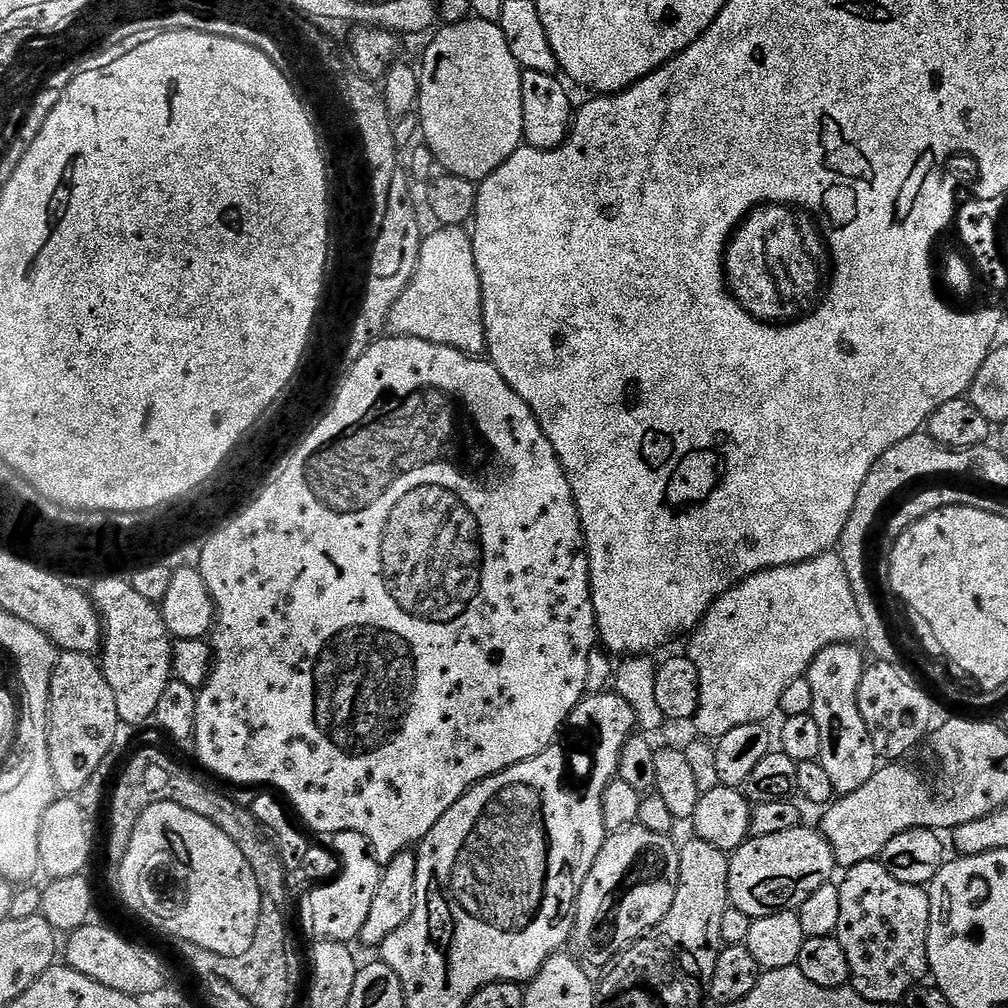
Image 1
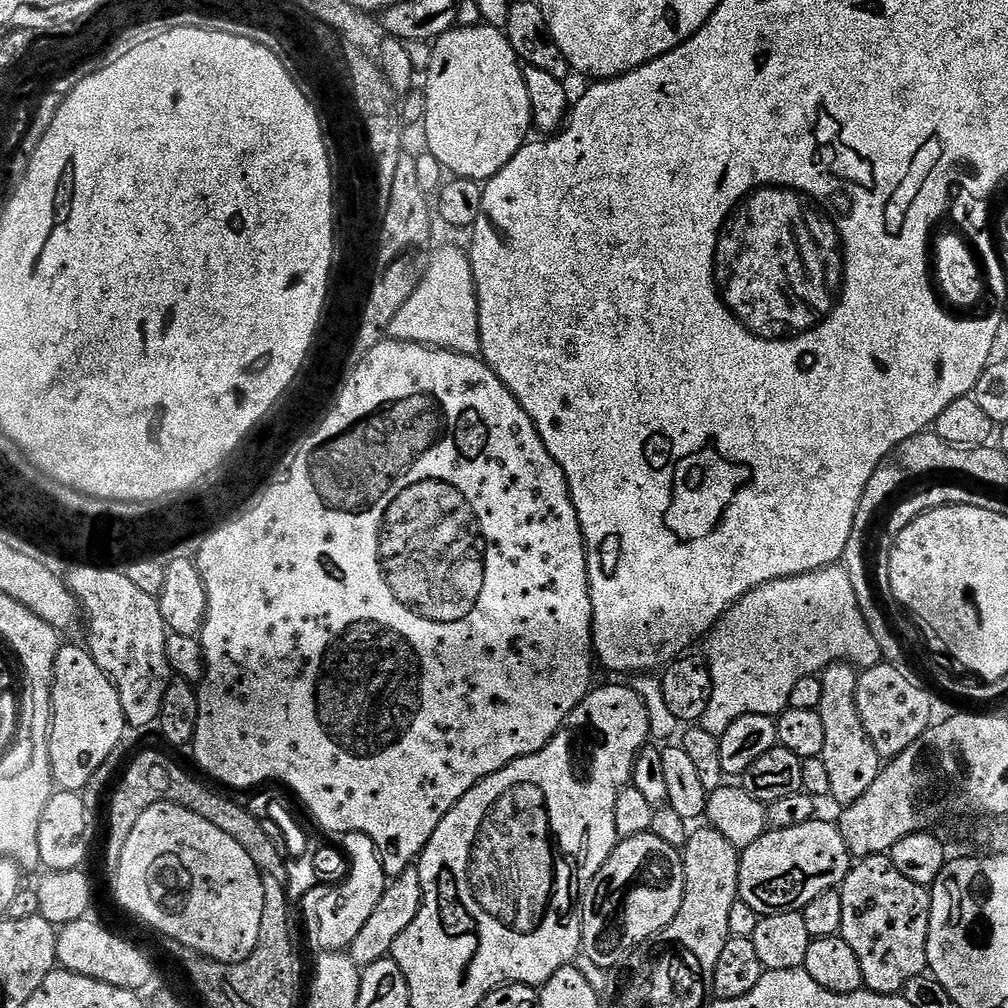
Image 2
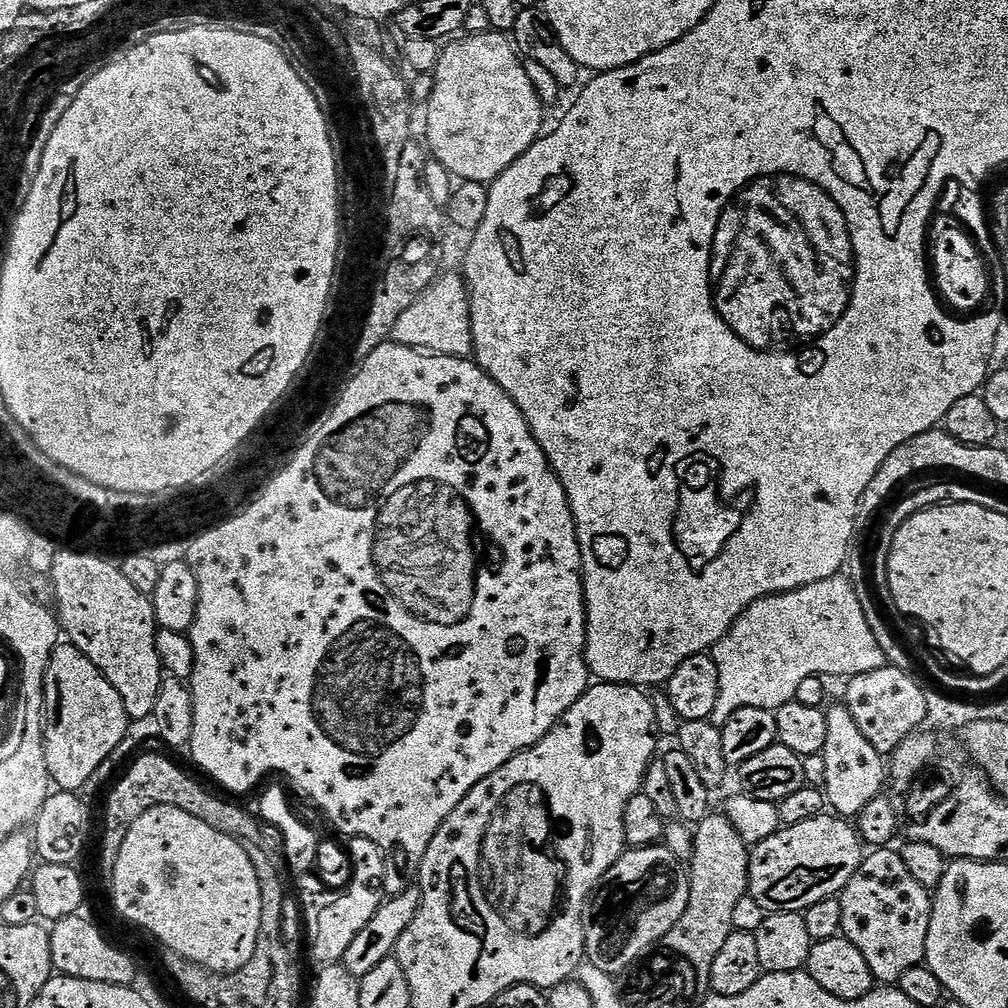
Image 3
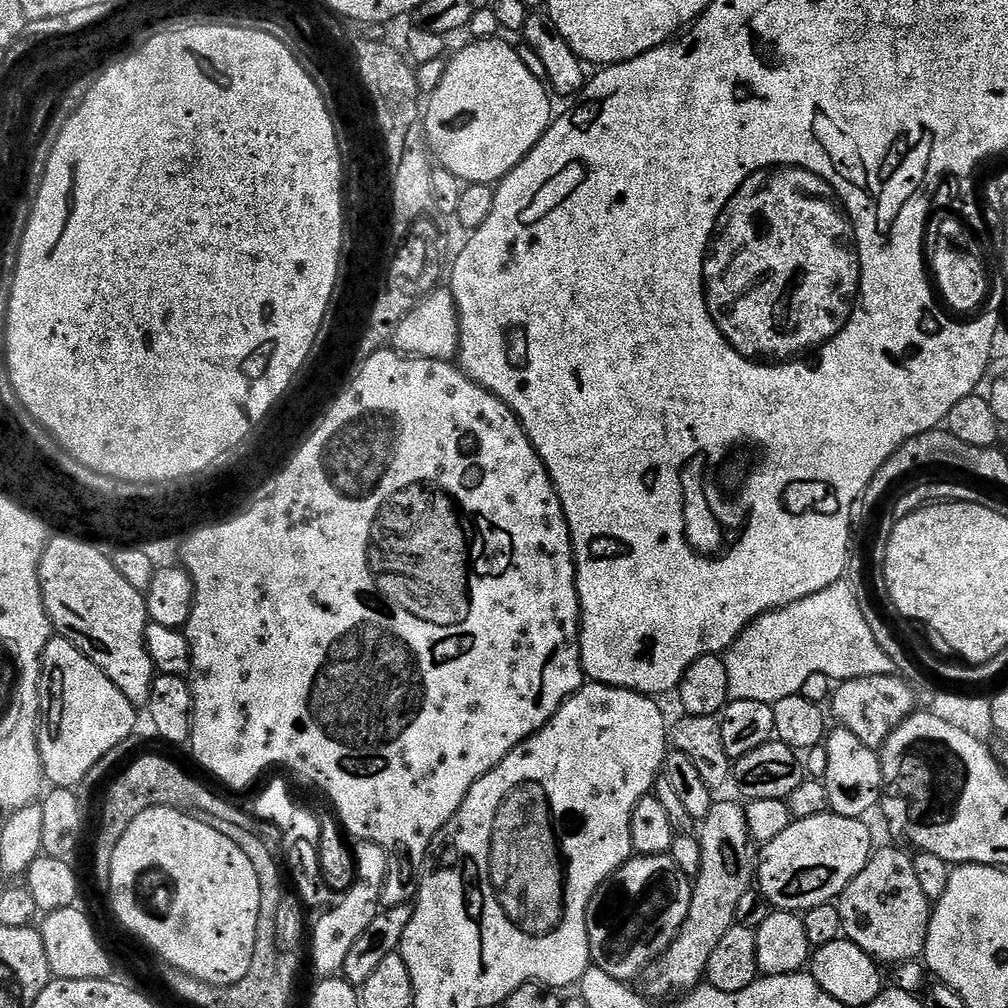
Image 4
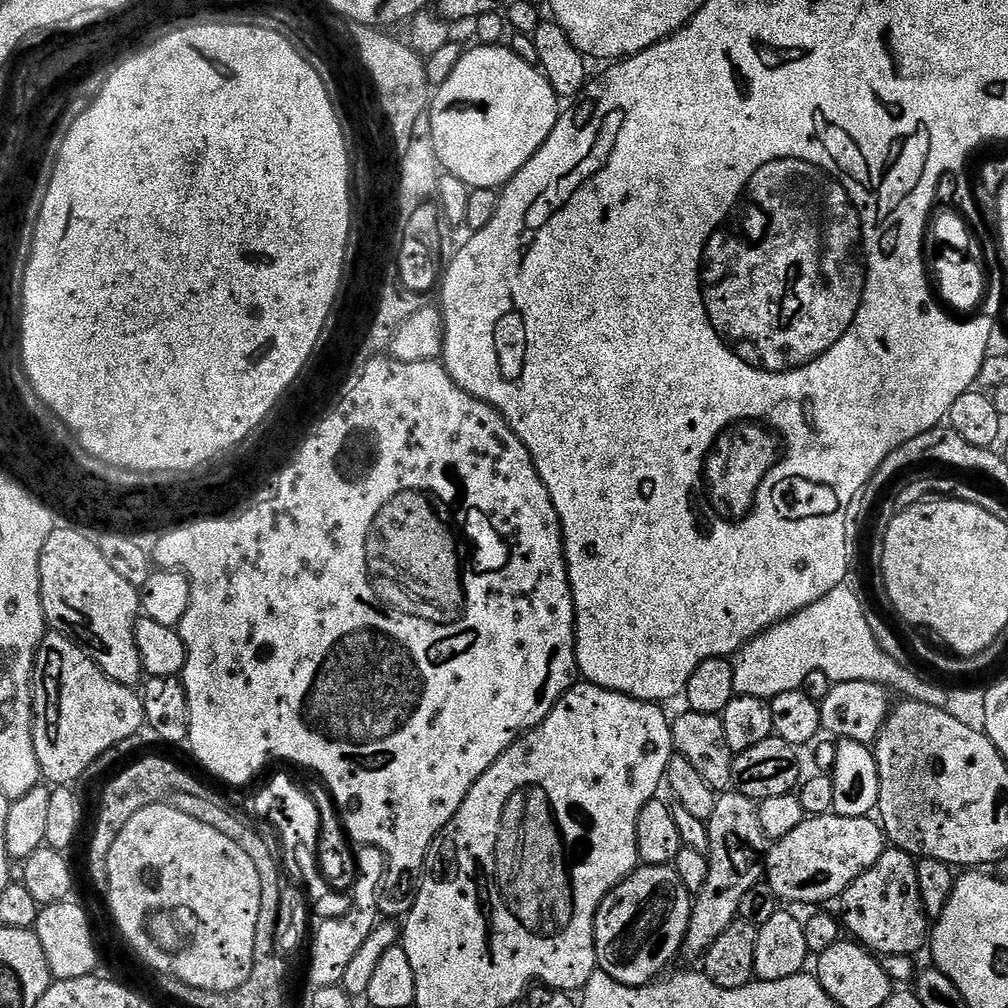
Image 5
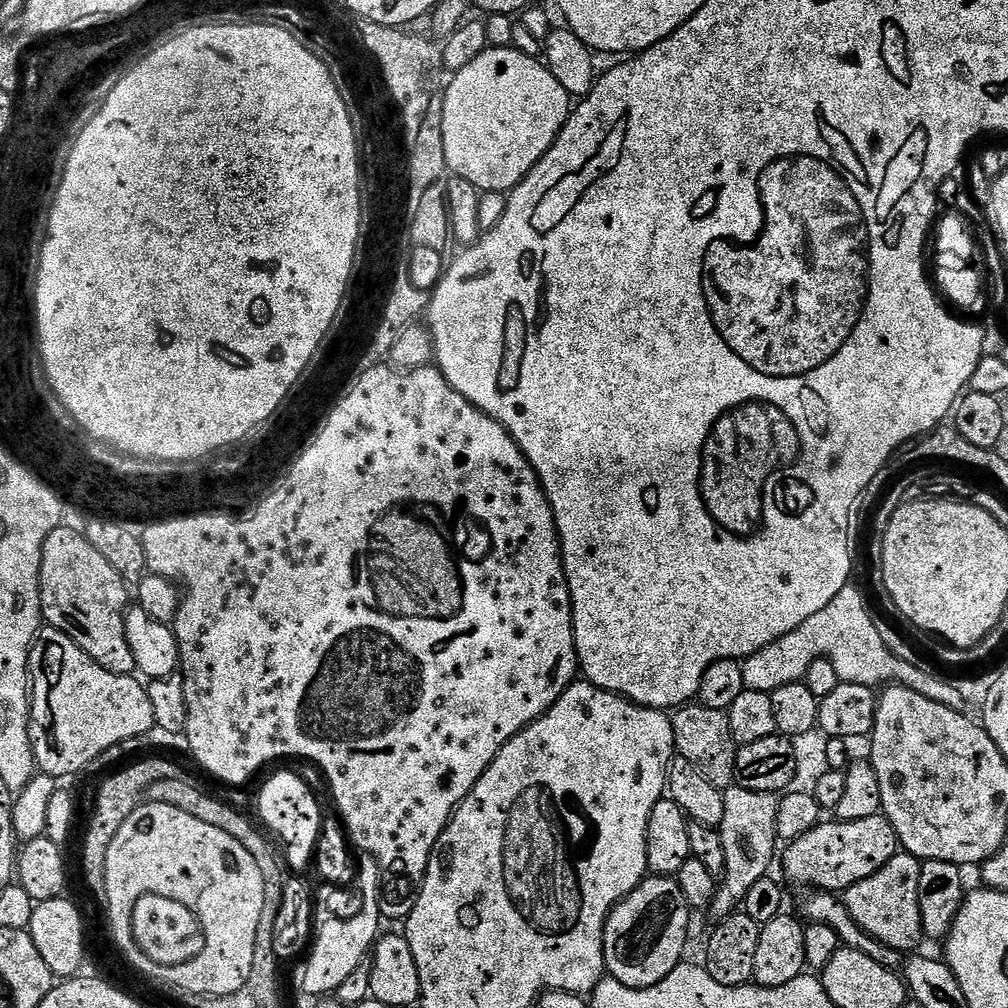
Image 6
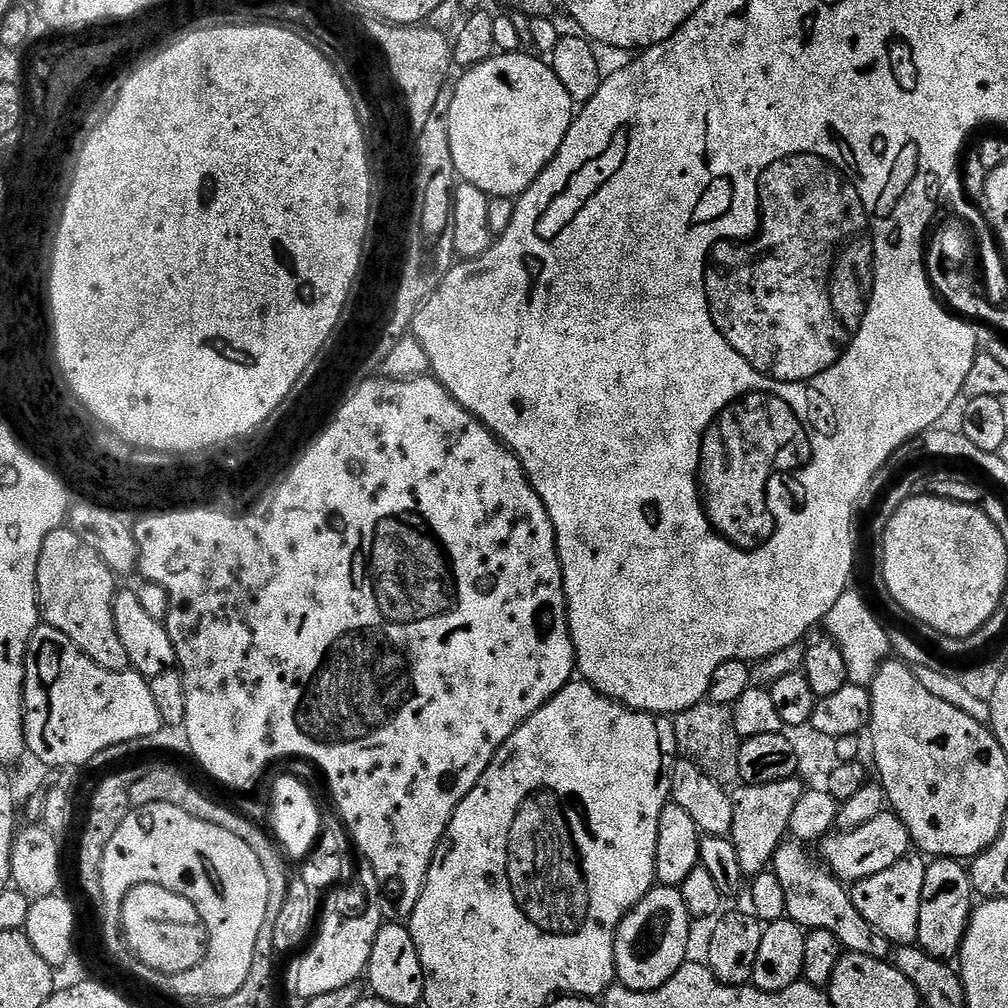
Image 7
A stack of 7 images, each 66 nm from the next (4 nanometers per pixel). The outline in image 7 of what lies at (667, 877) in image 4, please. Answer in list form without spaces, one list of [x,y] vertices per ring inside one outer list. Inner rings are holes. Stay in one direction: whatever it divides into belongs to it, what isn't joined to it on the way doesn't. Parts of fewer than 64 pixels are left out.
[[[653,886],[646,896],[624,915],[616,931],[614,962],[617,981],[632,992],[653,992],[666,986],[666,982],[670,982],[670,978],[674,978],[674,974],[678,974],[680,967],[689,959],[688,935],[691,934],[692,927],[694,921],[686,910],[686,902],[682,902],[679,888]]]

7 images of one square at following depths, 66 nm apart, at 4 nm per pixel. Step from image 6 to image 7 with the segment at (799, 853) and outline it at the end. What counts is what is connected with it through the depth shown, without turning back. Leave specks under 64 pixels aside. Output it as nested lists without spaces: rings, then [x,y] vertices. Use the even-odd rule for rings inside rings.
[[[891,810],[880,812],[870,822],[861,828],[836,830],[819,841],[818,856],[826,865],[829,872],[833,872],[839,880],[855,882],[862,878],[870,878],[870,874],[878,874],[894,866],[903,856],[909,855],[913,847],[908,827],[901,822],[896,813]]]

